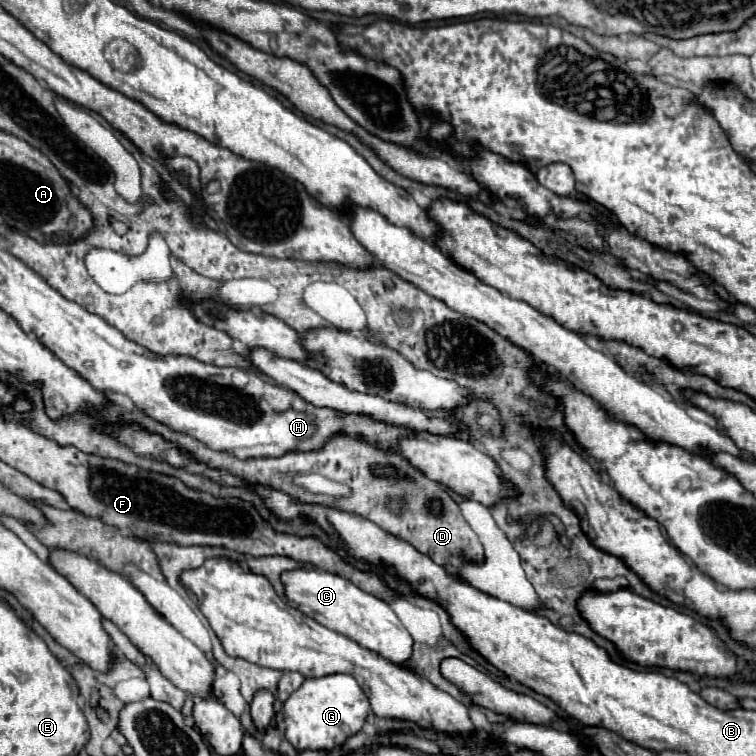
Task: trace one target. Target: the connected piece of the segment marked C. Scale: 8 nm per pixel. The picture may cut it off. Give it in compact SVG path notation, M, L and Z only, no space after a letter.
M314 567L292 569L292 573L284 573L284 577L280 577L280 581L284 583L286 603L292 605L294 609L300 609L304 615L312 617L320 625L354 639L362 647L380 653L382 657L390 659L392 663L404 665L408 661L414 641L386 601L362 591L352 581L348 581L336 573L320 571Z

